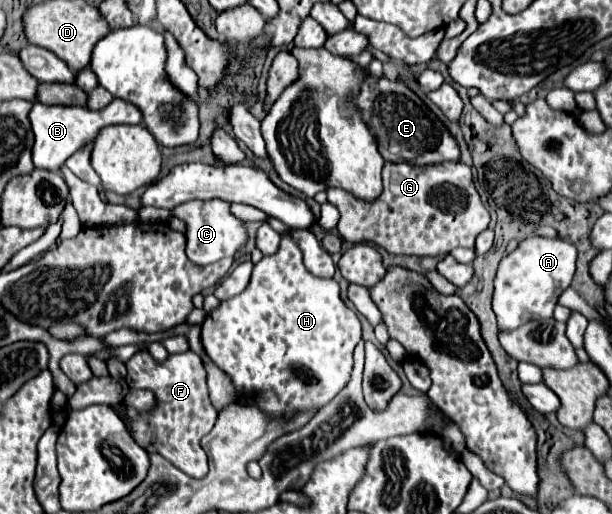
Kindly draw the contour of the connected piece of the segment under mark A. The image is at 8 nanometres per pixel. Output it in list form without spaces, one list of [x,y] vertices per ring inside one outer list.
[[[538,235],[524,239],[516,251],[506,255],[498,265],[492,297],[492,307],[498,317],[498,329],[514,331],[528,321],[550,319],[560,293],[570,285],[576,273],[576,259],[578,251],[572,243]]]

